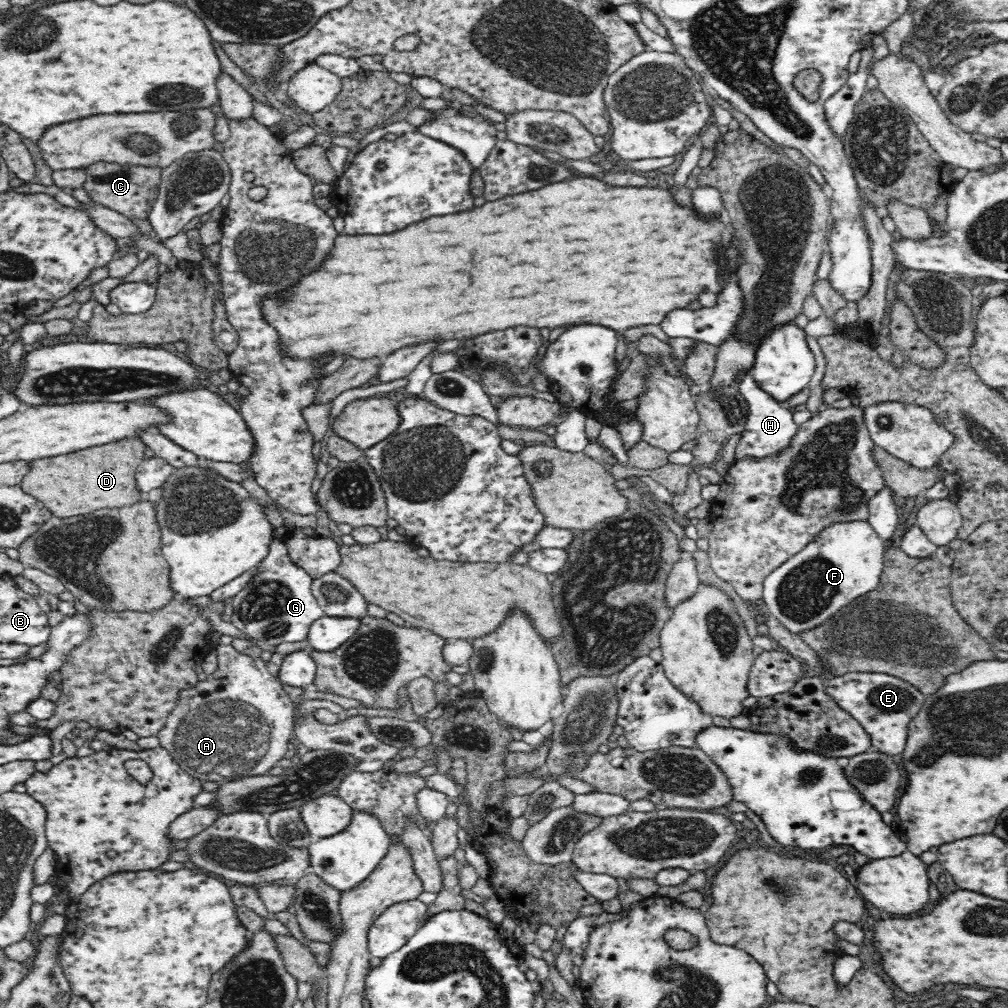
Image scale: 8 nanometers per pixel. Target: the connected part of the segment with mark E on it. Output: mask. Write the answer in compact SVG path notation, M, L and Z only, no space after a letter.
M849 672L824 679L822 685L824 693L868 733L871 750L890 757L904 751L908 725L924 704L924 694L920 690L900 678L880 672Z

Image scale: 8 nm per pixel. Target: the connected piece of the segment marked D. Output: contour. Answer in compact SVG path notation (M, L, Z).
M128 437L104 446L88 448L84 452L72 452L72 456L30 461L29 471L24 475L21 488L42 502L51 516L56 518L80 516L98 508L120 508L126 504L134 504L136 500L140 500L134 474L140 466L146 447L139 437Z

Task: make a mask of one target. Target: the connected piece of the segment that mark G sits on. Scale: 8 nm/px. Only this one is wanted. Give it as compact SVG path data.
M276 536L270 539L266 556L254 569L251 581L227 600L226 608L232 607L232 614L228 613L230 622L240 632L268 646L306 640L311 624L325 615L311 591L311 576L292 562L283 541Z

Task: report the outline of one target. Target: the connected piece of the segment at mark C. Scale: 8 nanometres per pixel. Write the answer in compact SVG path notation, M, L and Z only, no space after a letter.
M98 161L83 169L87 176L83 188L94 202L113 212L118 212L130 221L148 219L155 204L162 167Z

